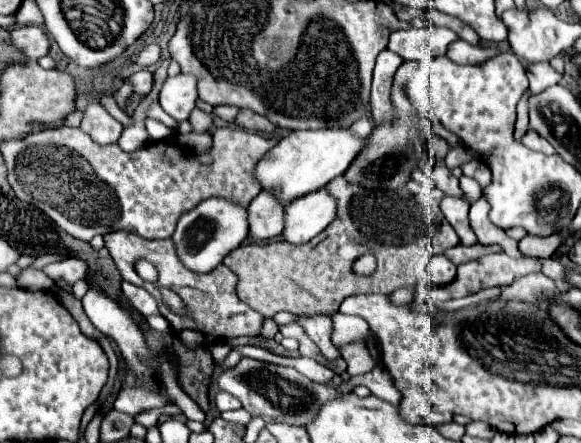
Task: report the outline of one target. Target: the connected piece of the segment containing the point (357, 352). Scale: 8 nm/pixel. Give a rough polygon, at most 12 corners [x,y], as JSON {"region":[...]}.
{"region":[[366,344],[340,348],[350,376],[366,374],[378,364]]}

